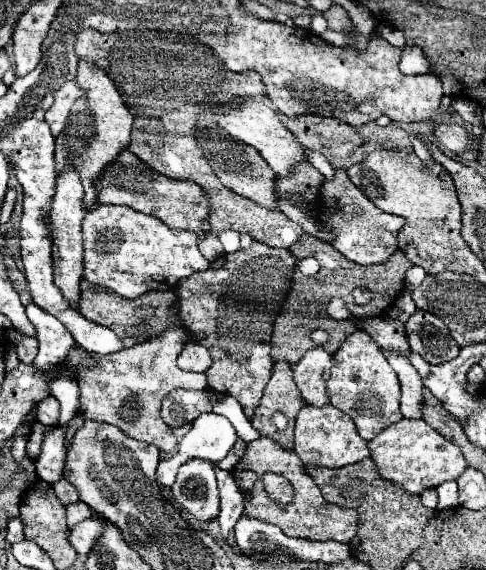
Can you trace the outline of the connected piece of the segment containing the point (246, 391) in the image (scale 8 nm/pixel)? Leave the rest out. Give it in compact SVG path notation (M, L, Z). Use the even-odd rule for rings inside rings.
M256 241L250 249L240 249L236 253L226 253L218 257L210 263L206 271L182 279L176 287L176 293L180 293L180 317L184 321L184 327L198 343L206 345L206 349L210 349L214 357L212 367L206 371L208 387L236 397L244 407L248 419L252 419L254 409L260 403L262 391L270 379L270 371L274 365L270 359L272 325L290 293L296 261L298 259L288 249L274 249Z

